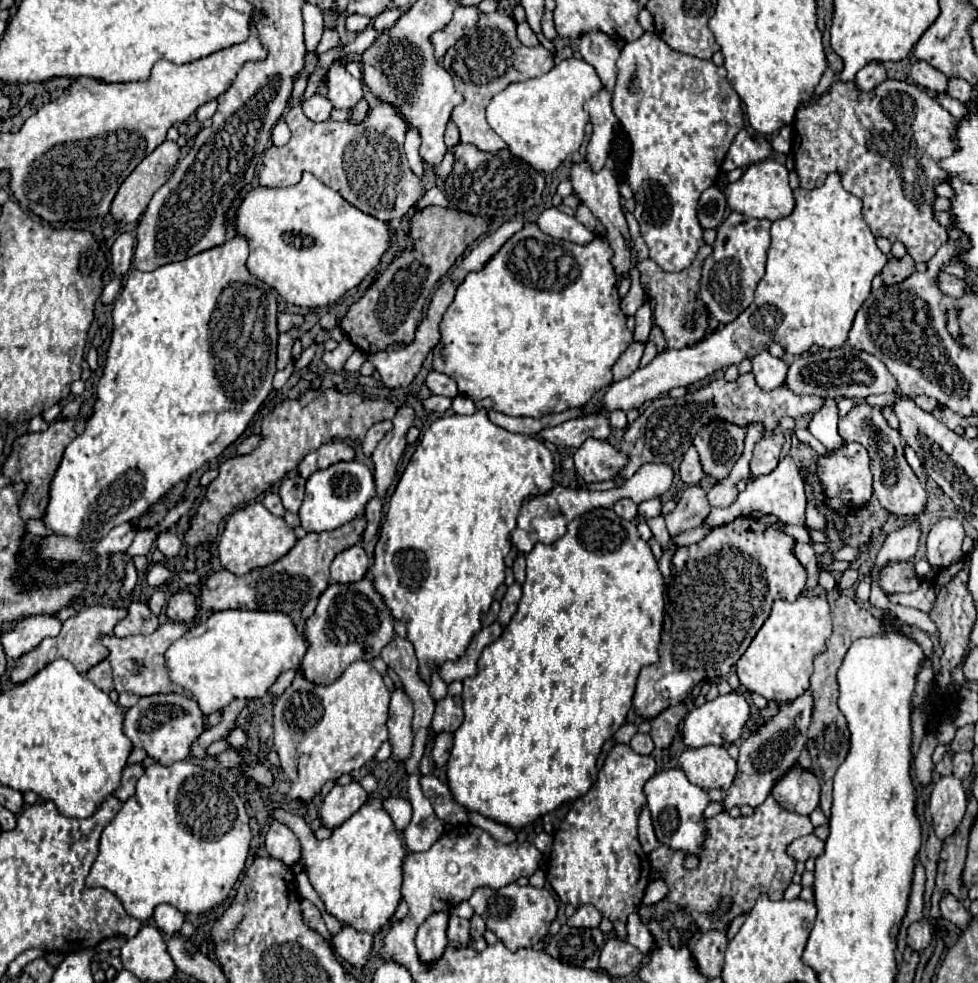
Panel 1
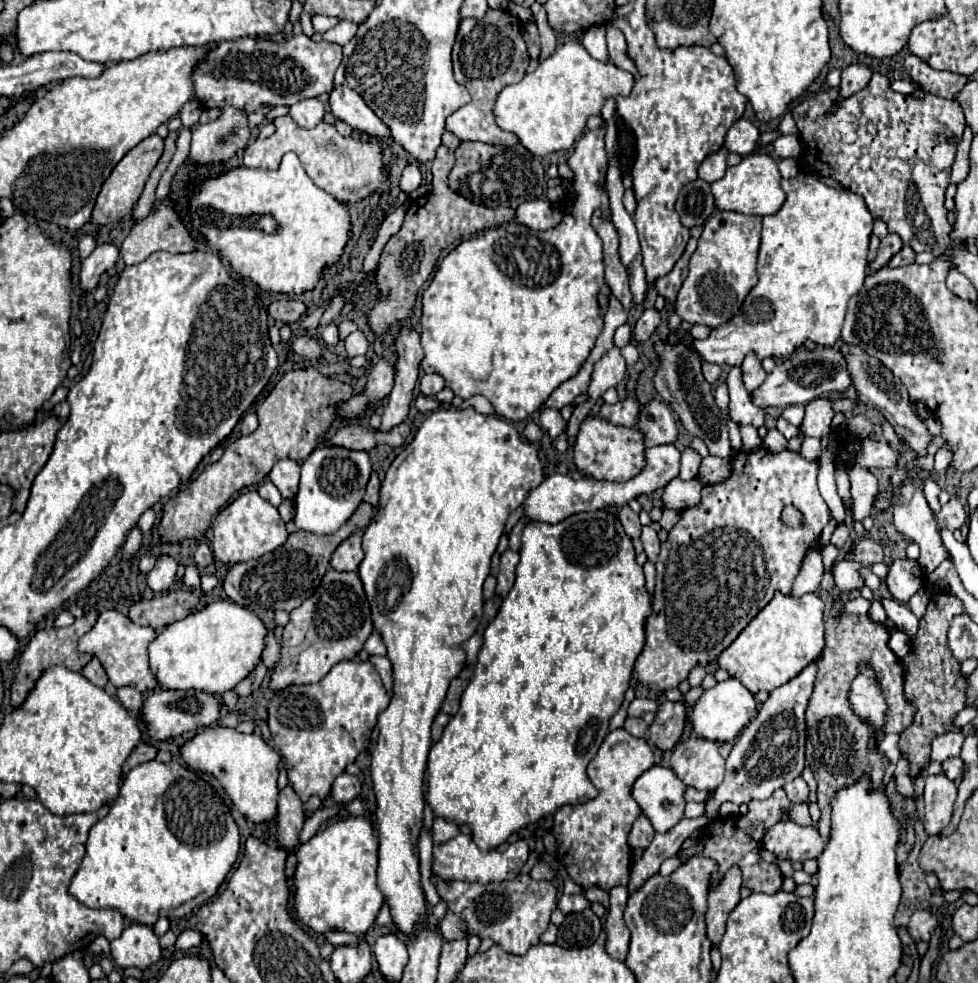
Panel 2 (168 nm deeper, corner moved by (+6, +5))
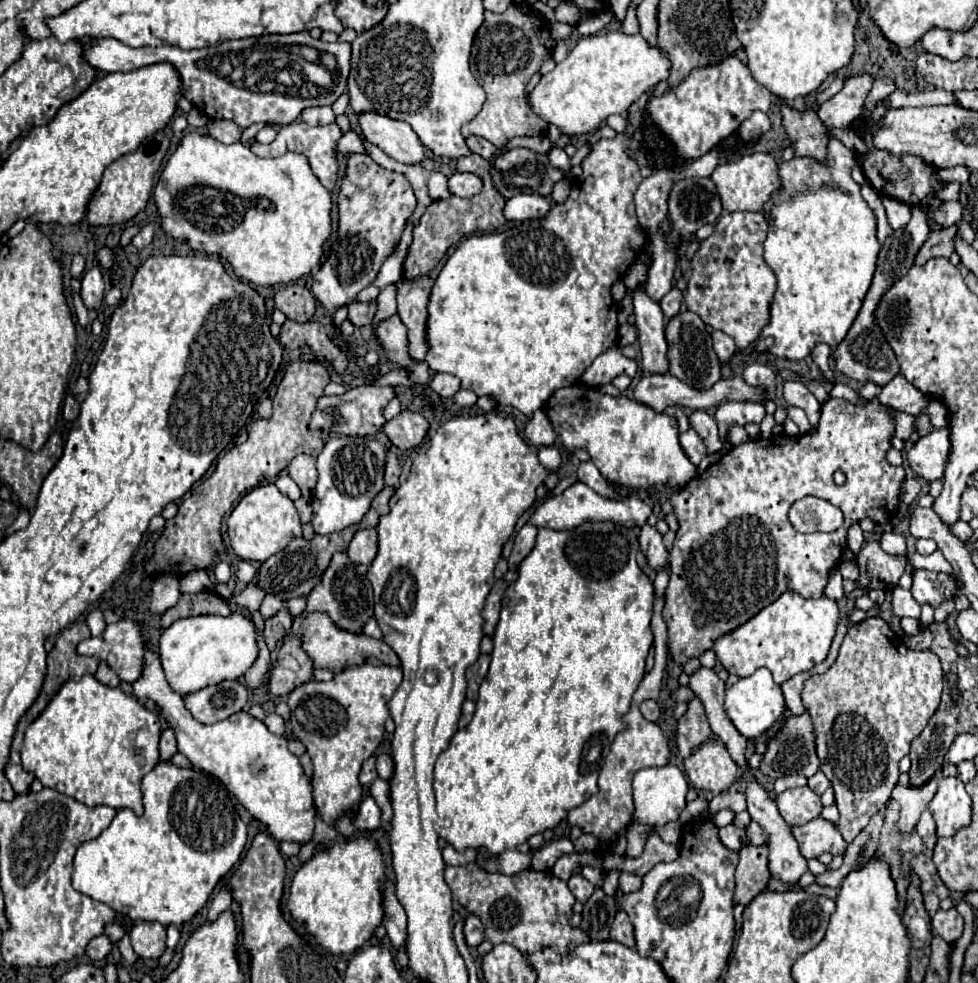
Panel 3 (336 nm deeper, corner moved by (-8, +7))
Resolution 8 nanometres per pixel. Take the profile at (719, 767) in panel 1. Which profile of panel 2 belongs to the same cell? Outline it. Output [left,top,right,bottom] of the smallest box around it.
[671,737,725,791]

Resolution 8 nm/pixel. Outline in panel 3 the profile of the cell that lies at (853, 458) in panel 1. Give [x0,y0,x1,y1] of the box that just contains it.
[907,429,949,483]

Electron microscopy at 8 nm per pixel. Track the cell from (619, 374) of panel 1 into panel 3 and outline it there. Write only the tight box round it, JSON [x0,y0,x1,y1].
[661,289,683,319]

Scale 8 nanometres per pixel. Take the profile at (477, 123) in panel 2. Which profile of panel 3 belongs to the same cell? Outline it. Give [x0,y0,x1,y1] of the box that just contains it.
[463,3,553,149]

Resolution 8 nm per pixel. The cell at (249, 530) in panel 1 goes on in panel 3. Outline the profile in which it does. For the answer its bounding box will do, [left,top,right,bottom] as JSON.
[227,483,301,561]

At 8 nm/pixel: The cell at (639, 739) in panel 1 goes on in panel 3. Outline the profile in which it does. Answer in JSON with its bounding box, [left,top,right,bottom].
[639,699,659,723]

